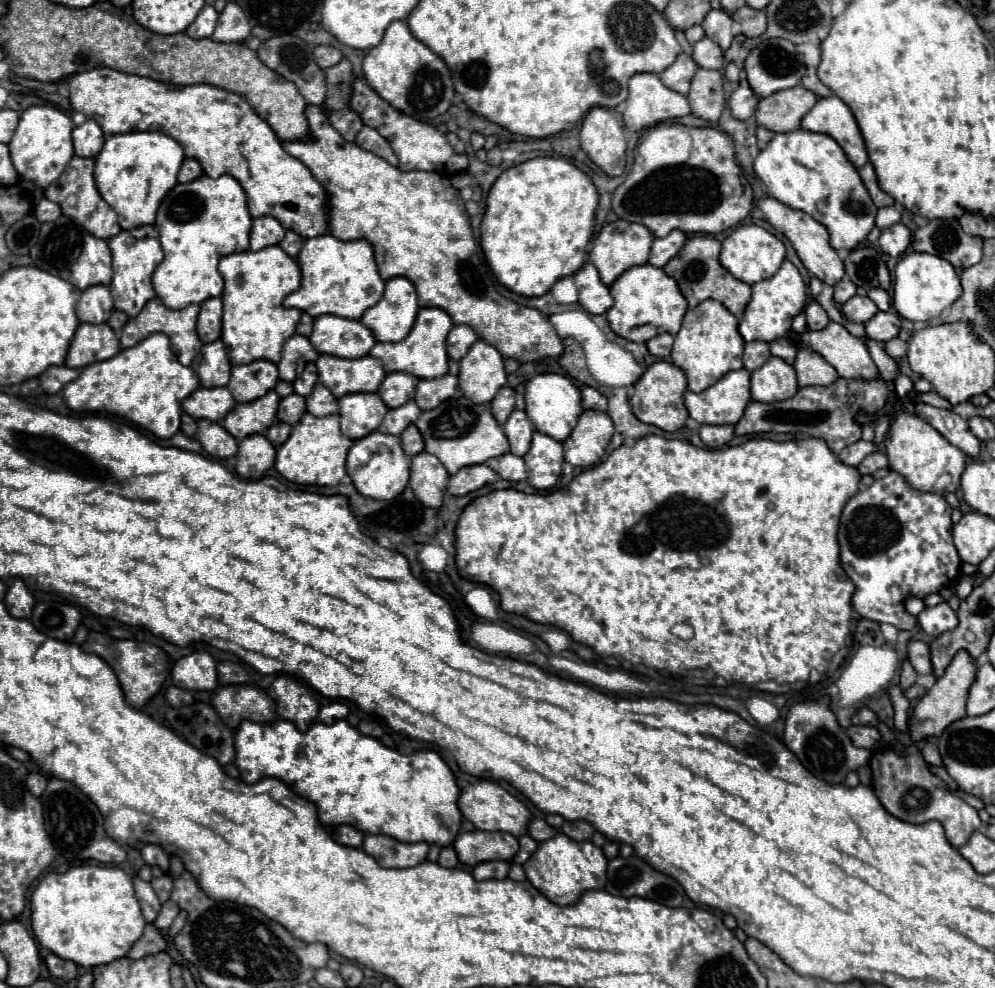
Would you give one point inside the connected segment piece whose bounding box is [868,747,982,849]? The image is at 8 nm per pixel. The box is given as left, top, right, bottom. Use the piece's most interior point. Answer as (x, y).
(906, 789)

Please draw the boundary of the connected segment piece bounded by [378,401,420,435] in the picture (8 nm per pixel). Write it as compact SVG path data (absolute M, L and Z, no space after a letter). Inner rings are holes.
M408 401L406 405L402 405L398 409L390 409L378 429L382 433L400 435L408 425L412 425L418 419L418 415L420 415L420 407L414 401Z

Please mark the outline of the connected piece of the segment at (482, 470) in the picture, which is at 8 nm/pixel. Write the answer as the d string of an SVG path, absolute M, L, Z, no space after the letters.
M470 465L462 467L458 473L450 475L448 479L448 493L452 495L466 495L484 487L486 483L496 481L496 473L488 465Z

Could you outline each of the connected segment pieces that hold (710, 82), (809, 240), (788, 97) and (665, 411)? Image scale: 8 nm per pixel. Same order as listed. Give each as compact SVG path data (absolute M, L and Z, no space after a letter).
M700 67L692 79L688 101L696 117L702 117L706 121L718 121L726 103L722 93L720 71L710 71Z
M766 197L766 199L758 201L758 207L764 211L768 223L770 223L776 231L784 233L784 235L790 239L790 243L792 243L792 247L796 249L800 261L804 263L804 267L806 267L814 277L822 279L822 281L828 283L828 285L836 285L838 281L842 281L842 277L844 277L844 263L842 263L842 259L838 257L838 253L832 249L828 229L826 229L822 223L814 221L814 219L812 219L808 213L804 213L804 211L796 211L796 209L786 207L784 203L776 201L774 197Z
M802 85L784 89L782 93L772 93L770 97L760 99L756 109L756 123L774 133L796 131L802 117L816 105L816 101L818 97Z
M656 361L640 375L640 379L632 387L632 397L630 397L632 413L642 423L656 425L662 431L676 431L688 419L688 411L684 407L684 391L686 389L688 389L686 387L686 377L684 377L682 369L678 369L670 361Z

